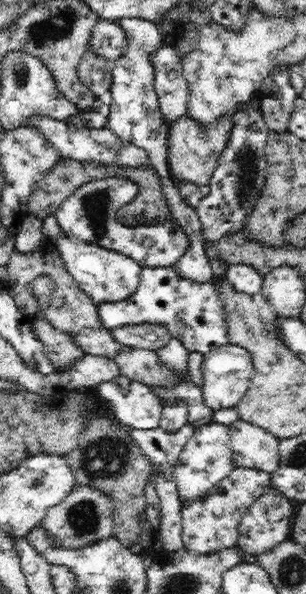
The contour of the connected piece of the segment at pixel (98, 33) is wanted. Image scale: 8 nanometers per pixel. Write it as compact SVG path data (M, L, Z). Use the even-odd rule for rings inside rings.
M101 20L92 32L87 51L103 55L112 64L128 49L128 38L120 23L114 23L114 20Z

